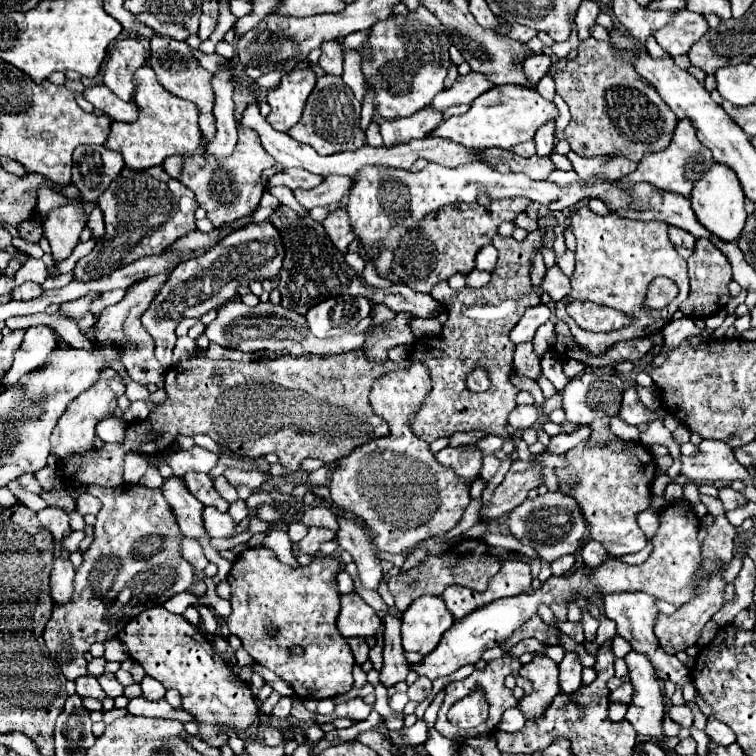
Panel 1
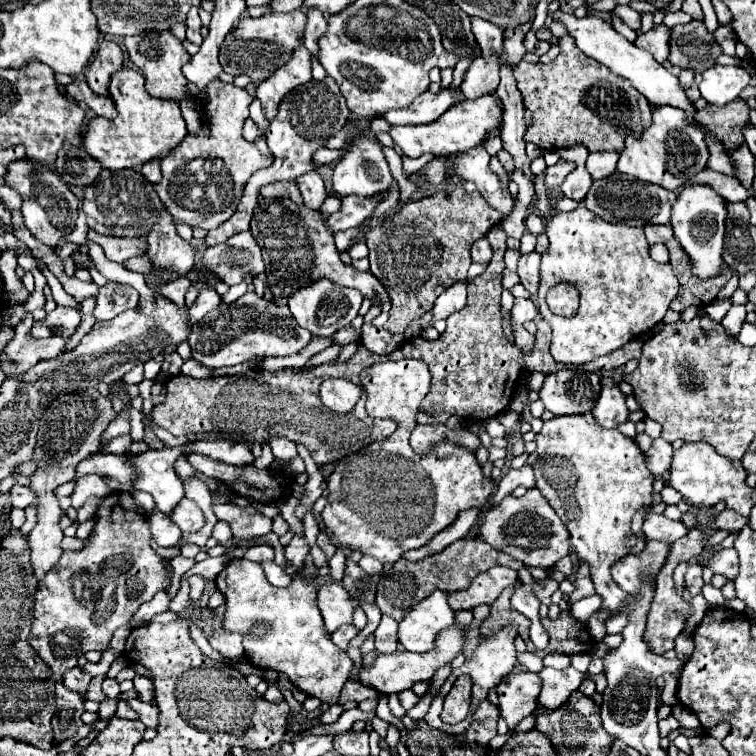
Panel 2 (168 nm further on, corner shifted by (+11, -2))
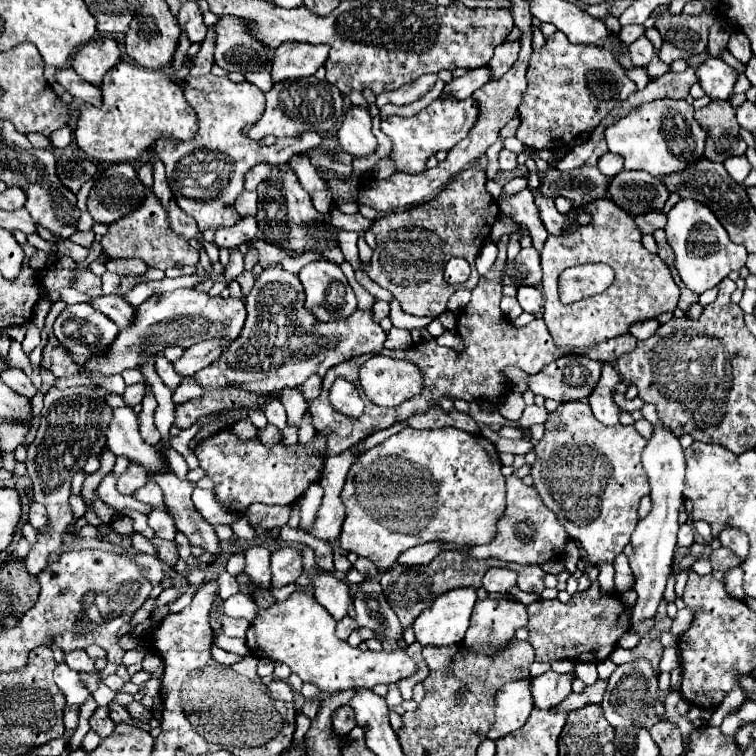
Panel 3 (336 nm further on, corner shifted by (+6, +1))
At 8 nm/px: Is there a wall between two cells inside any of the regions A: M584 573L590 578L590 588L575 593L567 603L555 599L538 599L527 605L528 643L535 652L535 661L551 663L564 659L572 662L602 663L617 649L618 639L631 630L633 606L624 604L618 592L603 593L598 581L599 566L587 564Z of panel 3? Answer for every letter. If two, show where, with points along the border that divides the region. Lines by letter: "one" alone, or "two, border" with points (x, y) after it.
A: one

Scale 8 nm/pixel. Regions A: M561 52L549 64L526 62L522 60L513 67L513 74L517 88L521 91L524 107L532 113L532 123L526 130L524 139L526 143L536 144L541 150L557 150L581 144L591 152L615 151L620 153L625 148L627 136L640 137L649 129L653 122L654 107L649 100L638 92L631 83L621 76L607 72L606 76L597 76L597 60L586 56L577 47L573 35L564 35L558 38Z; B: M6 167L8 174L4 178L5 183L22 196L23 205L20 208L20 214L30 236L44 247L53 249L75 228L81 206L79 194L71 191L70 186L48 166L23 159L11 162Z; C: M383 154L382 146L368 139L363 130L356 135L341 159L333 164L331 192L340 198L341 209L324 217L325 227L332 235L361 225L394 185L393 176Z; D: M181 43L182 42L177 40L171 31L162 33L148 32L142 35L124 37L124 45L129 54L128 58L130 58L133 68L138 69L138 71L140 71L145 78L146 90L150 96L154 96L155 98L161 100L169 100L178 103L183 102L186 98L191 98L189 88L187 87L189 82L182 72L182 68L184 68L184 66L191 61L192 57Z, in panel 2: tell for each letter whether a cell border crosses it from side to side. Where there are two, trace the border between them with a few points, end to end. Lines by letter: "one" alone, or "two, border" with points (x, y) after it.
A: one
B: one
C: two, border (384, 194), (382, 192), (371, 198), (363, 198), (355, 194), (339, 197)
D: one

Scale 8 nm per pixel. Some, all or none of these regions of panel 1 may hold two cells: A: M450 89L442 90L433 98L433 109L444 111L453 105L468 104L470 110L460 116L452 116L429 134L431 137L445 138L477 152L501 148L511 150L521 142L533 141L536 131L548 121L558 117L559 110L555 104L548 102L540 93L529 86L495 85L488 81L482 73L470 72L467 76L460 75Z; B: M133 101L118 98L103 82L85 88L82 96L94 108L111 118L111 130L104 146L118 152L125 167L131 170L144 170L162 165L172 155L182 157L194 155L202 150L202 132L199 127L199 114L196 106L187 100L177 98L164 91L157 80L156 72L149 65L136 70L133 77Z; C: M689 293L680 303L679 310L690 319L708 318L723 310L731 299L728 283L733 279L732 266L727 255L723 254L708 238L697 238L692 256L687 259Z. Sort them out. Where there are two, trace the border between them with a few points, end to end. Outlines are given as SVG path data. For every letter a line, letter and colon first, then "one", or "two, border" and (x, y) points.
A: two, border (494, 85), (481, 93), (470, 105)
B: two, border (133, 101), (137, 108), (137, 118), (134, 121), (111, 121)
C: one

